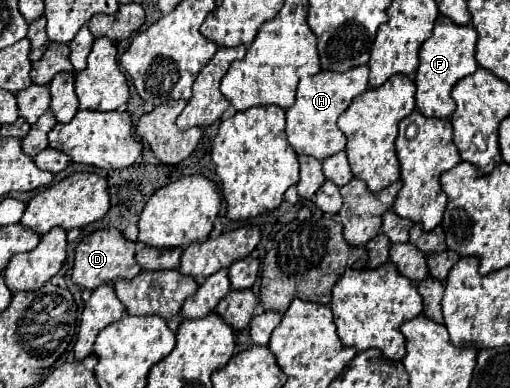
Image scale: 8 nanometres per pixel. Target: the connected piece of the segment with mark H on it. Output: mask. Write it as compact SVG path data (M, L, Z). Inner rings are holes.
M359 65L345 73L319 71L317 75L301 77L297 85L297 101L293 107L287 109L287 125L285 125L287 141L297 155L311 155L323 161L325 157L331 157L337 151L345 149L347 137L339 131L337 117L349 107L349 103L357 95L367 91L367 75L369 75L369 67Z

